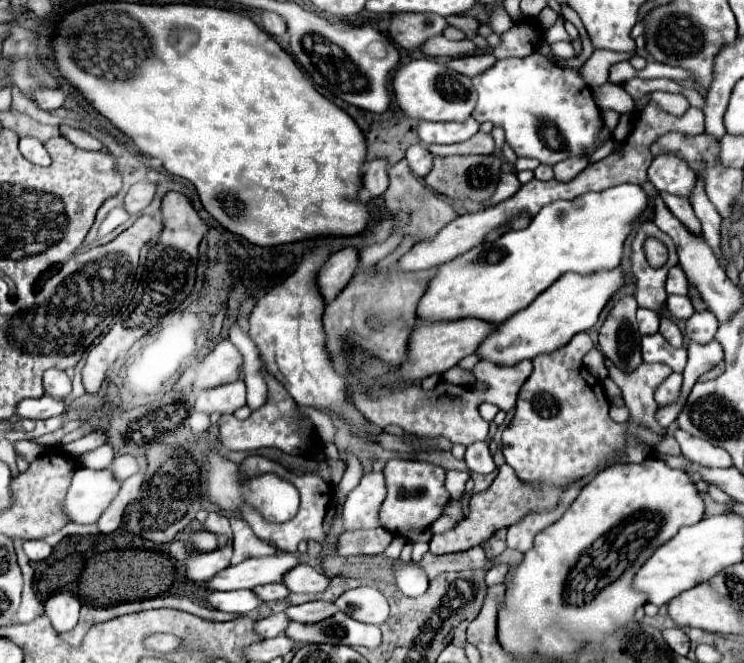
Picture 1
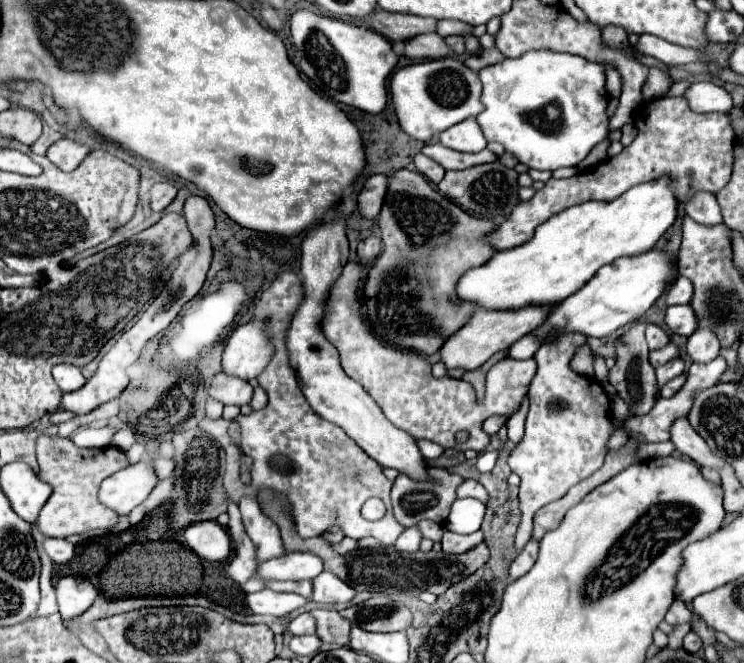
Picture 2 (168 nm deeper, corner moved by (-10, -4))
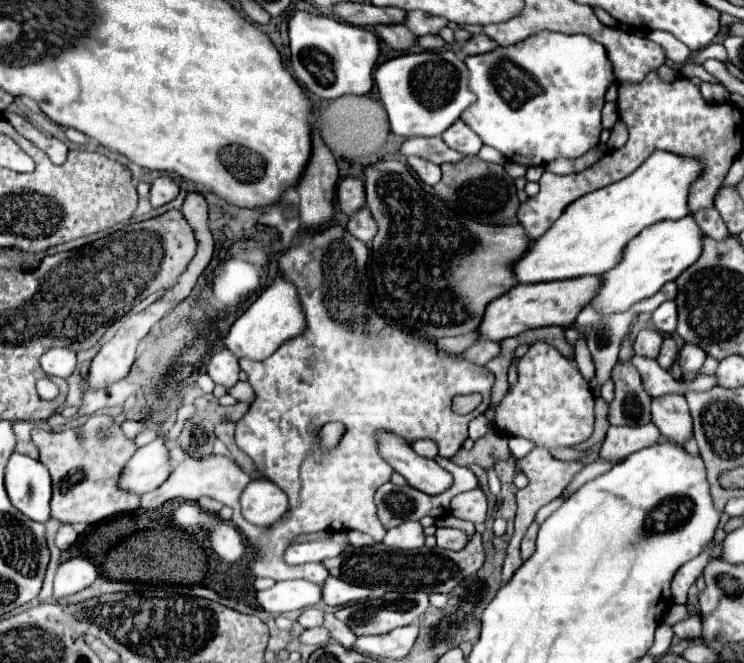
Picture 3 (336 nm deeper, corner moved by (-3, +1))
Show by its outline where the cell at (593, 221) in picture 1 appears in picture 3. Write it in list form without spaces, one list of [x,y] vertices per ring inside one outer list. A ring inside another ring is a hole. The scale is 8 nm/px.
[[[655,151],[637,171],[621,179],[619,183],[613,183],[609,187],[597,189],[593,193],[583,195],[583,199],[573,201],[561,217],[543,233],[539,239],[535,239],[527,251],[513,263],[513,275],[517,283],[545,283],[545,281],[561,281],[561,279],[575,279],[583,275],[601,275],[607,269],[619,261],[619,253],[623,251],[623,245],[631,241],[631,237],[637,237],[645,227],[655,225],[665,219],[681,219],[687,211],[687,193],[691,181],[701,173],[701,165],[695,159],[685,159],[667,151]]]

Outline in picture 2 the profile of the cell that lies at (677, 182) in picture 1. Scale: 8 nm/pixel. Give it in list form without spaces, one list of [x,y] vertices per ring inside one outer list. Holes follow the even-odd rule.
[[[694,194],[694,198],[690,198],[690,202],[686,204],[686,214],[694,220],[700,222],[704,226],[716,226],[722,224],[722,214],[720,214],[720,206],[716,202],[714,194]]]

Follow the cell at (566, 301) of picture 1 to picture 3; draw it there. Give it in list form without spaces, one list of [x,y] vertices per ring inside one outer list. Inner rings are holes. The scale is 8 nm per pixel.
[[[691,215],[679,221],[659,221],[643,229],[643,233],[639,233],[627,243],[621,261],[601,275],[601,285],[593,299],[587,303],[587,307],[593,307],[599,315],[613,315],[623,313],[641,299],[651,297],[661,289],[663,283],[675,281],[681,271],[685,271],[697,261],[701,253],[703,235],[705,233],[695,225]]]

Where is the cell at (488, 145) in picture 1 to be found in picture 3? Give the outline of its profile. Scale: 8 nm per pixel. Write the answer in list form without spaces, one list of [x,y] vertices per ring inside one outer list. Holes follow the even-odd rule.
[[[413,137],[413,139],[407,139],[401,145],[401,155],[405,155],[405,157],[417,155],[417,157],[429,159],[429,161],[433,161],[437,165],[459,163],[461,159],[465,159],[463,153],[459,153],[455,149],[449,149],[441,141],[441,137]]]

